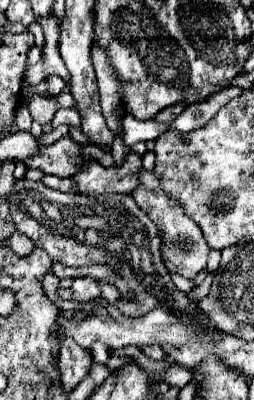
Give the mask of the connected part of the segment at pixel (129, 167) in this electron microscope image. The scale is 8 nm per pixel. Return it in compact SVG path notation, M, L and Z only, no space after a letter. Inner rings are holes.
M129 154L119 168L103 168L97 160L91 160L89 166L79 172L75 178L77 188L87 194L131 194L135 186L139 186L139 172L143 170L143 162L139 154Z

